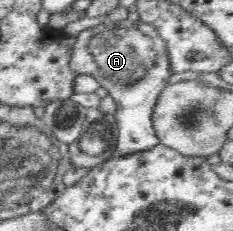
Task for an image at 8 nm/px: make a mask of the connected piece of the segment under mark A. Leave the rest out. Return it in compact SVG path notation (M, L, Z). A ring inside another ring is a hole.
M129 18L99 25L96 29L82 31L76 36L74 53L70 66L78 72L92 74L97 79L101 79L102 85L108 90L108 94L115 99L117 111L114 114L116 125L118 126L118 143L111 157L124 157L124 155L134 155L142 153L160 145L160 138L155 134L153 128L152 112L156 105L160 92L168 85L169 63L167 53L165 53L165 43L160 39L156 29L142 23L140 19L133 21Z

